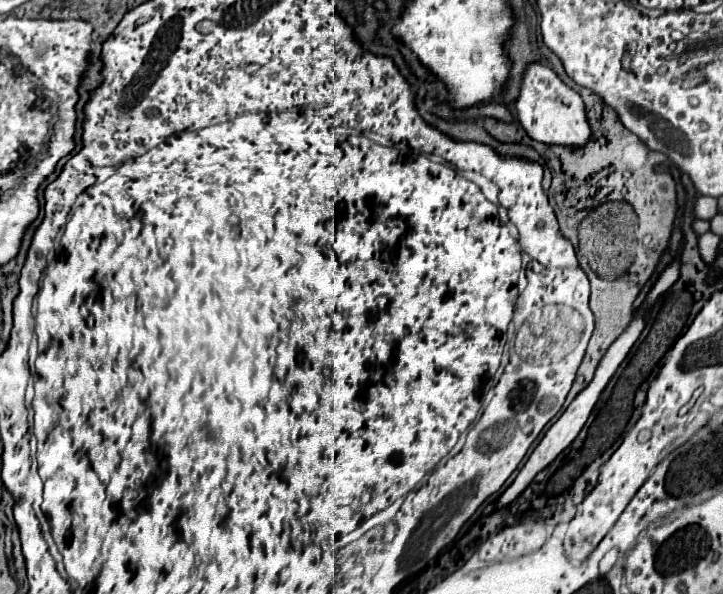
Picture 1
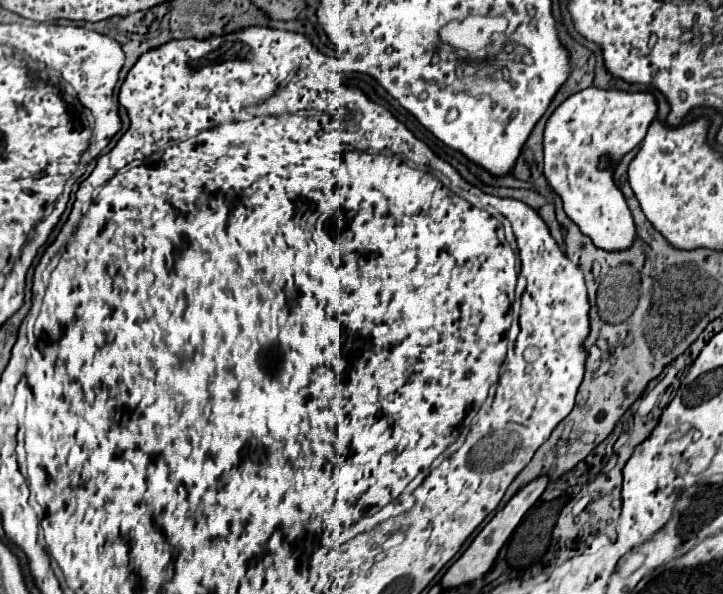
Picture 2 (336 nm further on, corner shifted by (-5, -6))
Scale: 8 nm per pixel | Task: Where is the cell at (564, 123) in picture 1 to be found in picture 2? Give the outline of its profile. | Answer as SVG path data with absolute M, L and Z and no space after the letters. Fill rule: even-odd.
M587 87L583 91L569 95L547 119L545 133L543 133L545 177L553 187L553 191L561 195L563 207L569 219L577 223L579 229L601 249L607 249L607 251L627 249L635 239L633 217L621 189L613 181L613 173L619 161L641 143L651 121L655 119L655 113L657 113L657 103L651 93L625 93L625 91L611 91L611 89L605 91L597 87ZM605 157L609 159L609 165L601 167L601 161Z

